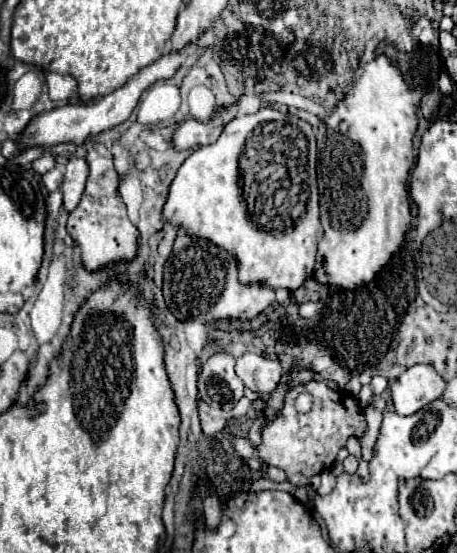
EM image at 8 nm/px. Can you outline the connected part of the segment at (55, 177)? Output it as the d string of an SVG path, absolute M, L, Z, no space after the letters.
M56 167L42 175L42 181L44 181L44 185L46 185L46 189L48 189L48 191L56 191L56 189L60 187L62 179L64 179L64 175L62 175L62 173L60 173L60 169L56 169Z

